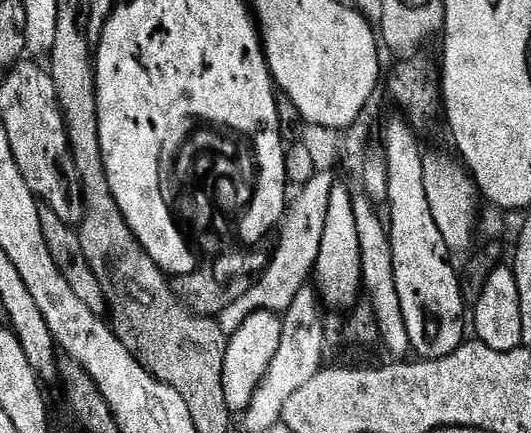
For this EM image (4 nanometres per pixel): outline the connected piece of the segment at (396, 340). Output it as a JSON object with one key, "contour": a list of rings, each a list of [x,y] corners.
{"contour":[[[359,194],[354,197],[355,217],[357,218],[357,234],[359,241],[365,249],[363,261],[364,273],[375,272],[375,298],[373,305],[376,314],[376,322],[379,327],[379,340],[381,344],[392,352],[392,357],[403,358],[411,352],[409,332],[405,330],[405,314],[401,314],[401,298],[397,298],[397,286],[393,278],[393,250],[391,249],[391,238],[389,228],[375,217],[372,201],[366,195]]]}

